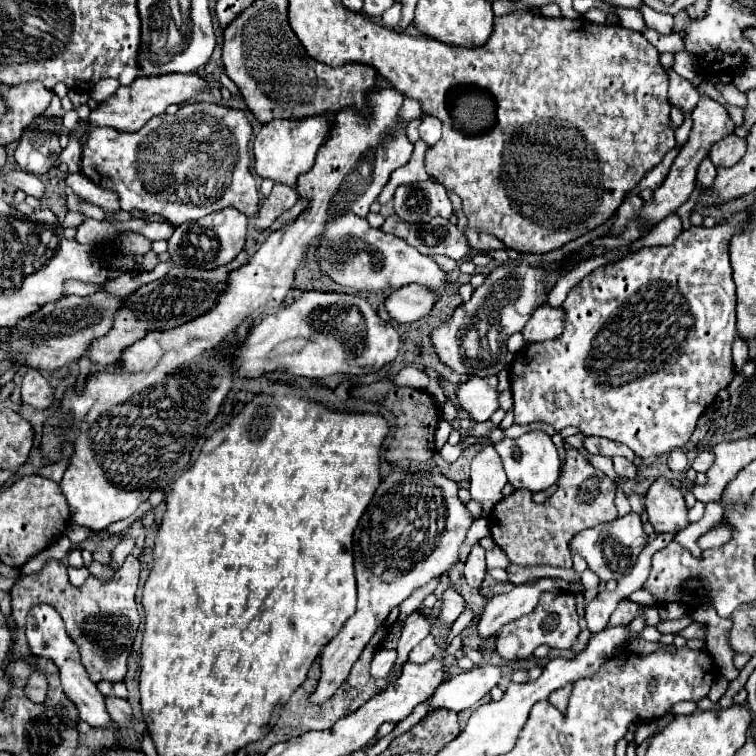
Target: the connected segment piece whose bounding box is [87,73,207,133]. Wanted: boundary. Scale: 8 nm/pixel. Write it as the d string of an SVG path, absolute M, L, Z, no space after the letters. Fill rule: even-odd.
M171 73L171 75L161 75L161 77L139 77L135 79L135 83L131 83L129 87L119 87L115 91L115 95L111 95L109 99L101 101L97 109L91 111L87 125L89 127L115 127L117 131L127 131L127 133L135 133L139 131L151 117L165 113L165 109L169 105L181 105L187 99L195 97L197 93L207 89L207 81L199 75L187 73Z

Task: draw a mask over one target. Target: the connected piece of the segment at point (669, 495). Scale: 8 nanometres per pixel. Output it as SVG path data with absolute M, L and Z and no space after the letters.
M657 477L647 489L645 511L657 533L675 533L689 525L683 493L665 477Z

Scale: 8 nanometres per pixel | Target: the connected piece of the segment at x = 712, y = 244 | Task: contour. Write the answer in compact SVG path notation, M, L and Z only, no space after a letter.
M723 223L723 225L715 225L713 229L707 229L707 227L691 227L689 231L683 231L679 237L677 237L677 241L673 243L673 245L667 245L667 247L649 247L649 249L641 249L641 251L637 251L637 253L633 253L631 257L625 257L623 261L617 261L617 263L613 263L613 265L607 265L607 267L599 267L599 269L595 269L593 273L589 273L577 287L573 287L571 289L571 293L567 295L567 299L565 299L565 303L563 303L563 307L565 307L565 311L567 311L567 319L565 319L565 331L563 331L563 335L559 335L557 339L549 339L549 341L543 341L543 343L533 343L533 345L529 345L529 347L523 347L521 351L517 351L515 353L515 359L513 359L513 369L511 369L511 379L513 379L513 405L515 405L515 423L521 423L521 425L527 425L527 423L533 423L533 421L543 421L543 423L549 423L549 425L553 425L555 429L563 429L563 427L569 427L569 425L575 425L575 427L579 427L581 429L581 433L583 435L595 435L595 437L605 437L605 439L611 439L611 441L617 441L617 443L623 443L623 445L627 445L627 447L631 447L633 451L635 451L635 455L637 457L653 457L653 455L661 455L661 453L671 453L673 449L679 449L679 447L683 447L687 441L689 441L689 437L693 435L693 431L695 431L695 427L697 427L697 419L713 405L713 401L715 401L715 397L717 397L717 393L721 391L721 389L725 389L729 383L731 383L731 379L735 377L735 367L733 367L733 359L731 359L731 343L733 343L733 339L737 337L737 327L735 327L735 283L733 283L733 277L731 277L731 265L729 265L729 239L735 235L735 233L739 233L739 229L743 227L743 223L739 223L739 225L729 225L729 223Z

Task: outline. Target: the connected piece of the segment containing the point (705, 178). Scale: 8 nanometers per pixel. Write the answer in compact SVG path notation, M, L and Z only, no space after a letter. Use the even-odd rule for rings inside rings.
M705 157L705 159L699 163L699 167L697 167L697 181L699 181L701 185L711 187L711 185L713 185L713 181L715 181L715 175L717 175L715 165L711 163L711 159L709 159L709 157Z

